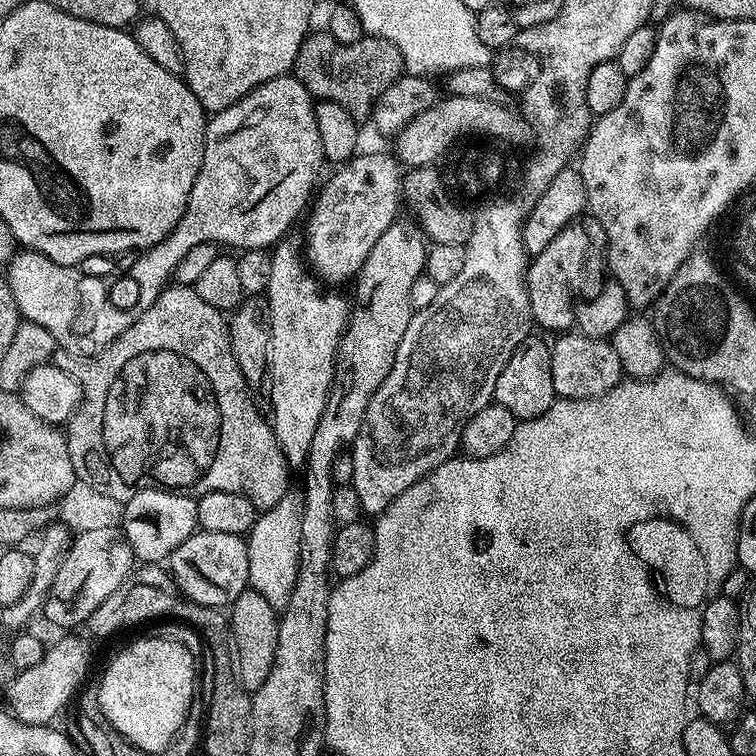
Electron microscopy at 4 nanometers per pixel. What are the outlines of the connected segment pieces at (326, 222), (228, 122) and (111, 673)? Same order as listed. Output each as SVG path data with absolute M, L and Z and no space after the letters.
M391 151L363 152L335 169L336 174L321 194L319 191L314 202L316 210L310 224L308 256L314 260L313 267L332 280L355 277L370 250L374 250L374 242L401 215L405 169L399 159Z
M295 75L274 78L234 102L234 106L215 113L207 121L202 166L198 170L198 178L194 178L194 190L190 190L186 210L178 226L174 226L162 244L143 251L148 258L164 258L166 274L175 277L178 262L182 262L182 258L186 258L194 246L202 246L202 242L217 246L230 244L235 250L271 249L289 235L288 227L299 218L300 211L307 204L309 207L314 196L312 187L320 176L320 167L325 167L325 164L322 138L318 138L314 97Z
M152 636L149 640L136 640L129 648L124 648L112 661L108 664L108 669L104 672L104 677L100 680L100 695L98 695L98 701L100 709L104 715L105 721L110 725L111 731L115 733L117 737L129 740L135 748L141 748L146 750L149 754L159 754L162 750L166 750L166 746L172 744L172 739L180 733L180 728L184 724L184 721L189 719L190 713L188 712L192 708L192 695L196 692L196 664L194 661L194 654L190 650L186 650L186 646L182 646L178 642L174 642L171 638L164 638L159 640L158 637Z

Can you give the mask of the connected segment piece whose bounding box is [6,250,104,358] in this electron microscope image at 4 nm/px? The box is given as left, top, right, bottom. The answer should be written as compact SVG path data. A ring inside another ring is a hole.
M31 250L17 251L15 259L7 267L6 275L10 282L10 290L14 290L14 302L18 302L18 310L24 320L34 322L42 326L42 330L50 330L54 334L57 349L61 353L69 352L72 356L86 356L93 358L103 351L102 339L96 334L81 334L74 328L74 316L76 316L76 302L78 302L78 273L81 269L70 264L59 264L50 258L46 258L41 252Z

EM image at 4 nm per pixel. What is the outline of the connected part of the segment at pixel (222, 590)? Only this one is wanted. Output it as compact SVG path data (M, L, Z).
M198 530L170 557L170 575L187 599L202 606L227 609L248 587L248 546L243 536Z

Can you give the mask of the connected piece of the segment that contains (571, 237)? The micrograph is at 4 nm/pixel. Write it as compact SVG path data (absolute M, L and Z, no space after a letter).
M573 222L566 225L558 234L558 238L554 238L554 240L550 242L550 246L546 246L546 250L542 250L542 254L535 257L535 259L529 263L526 273L528 297L530 298L530 310L532 311L533 321L535 321L539 327L541 324L542 327L549 328L552 334L567 333L569 329L577 323L578 301L593 300L605 285L605 241L600 238L592 240L591 234L588 233L582 225L583 223L580 222Z

